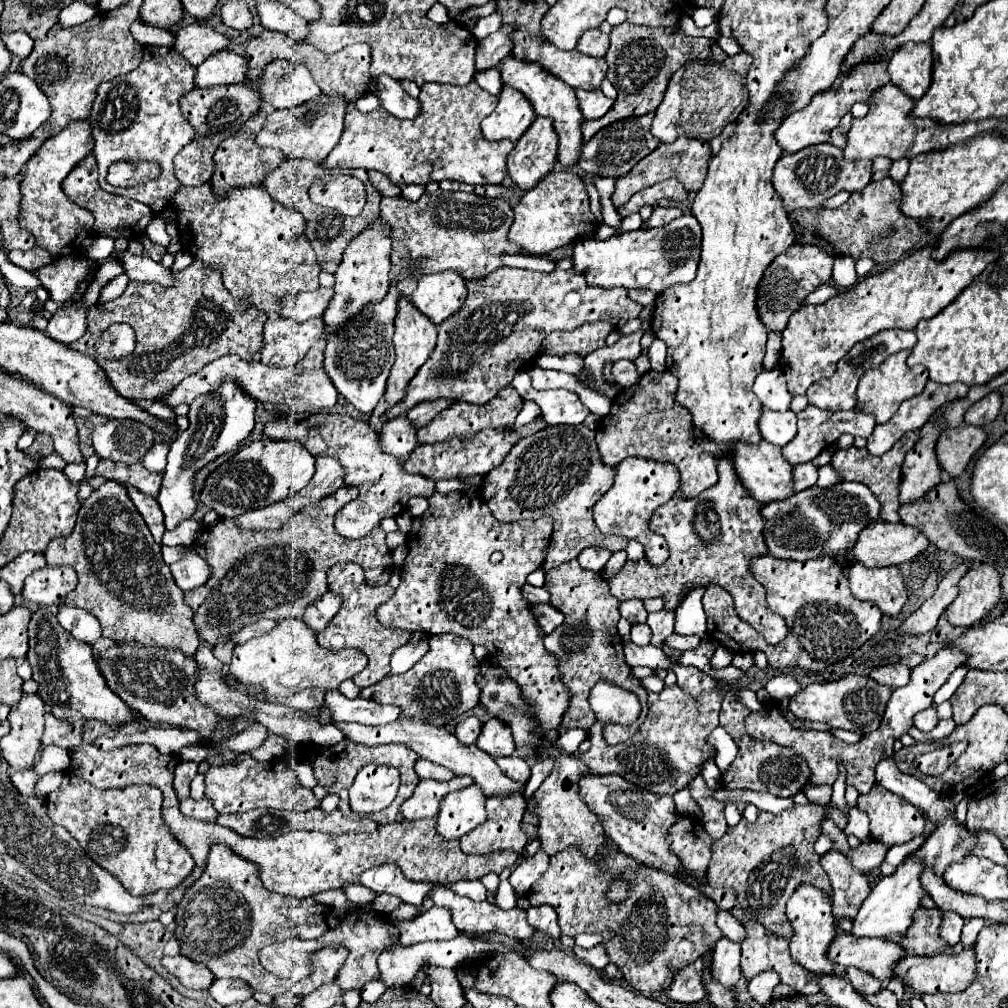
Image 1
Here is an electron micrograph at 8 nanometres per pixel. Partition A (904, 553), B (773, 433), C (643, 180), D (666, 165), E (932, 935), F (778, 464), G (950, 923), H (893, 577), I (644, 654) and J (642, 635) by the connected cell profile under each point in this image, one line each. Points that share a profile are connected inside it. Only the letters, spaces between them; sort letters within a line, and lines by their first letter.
A
B
C D
E
F
G
H
I
J

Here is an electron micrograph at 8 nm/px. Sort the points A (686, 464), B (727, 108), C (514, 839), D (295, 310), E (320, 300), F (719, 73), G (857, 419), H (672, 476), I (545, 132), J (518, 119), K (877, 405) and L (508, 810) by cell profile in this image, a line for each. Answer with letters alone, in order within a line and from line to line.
A
B F
C L
D E
G
H
I
J
K

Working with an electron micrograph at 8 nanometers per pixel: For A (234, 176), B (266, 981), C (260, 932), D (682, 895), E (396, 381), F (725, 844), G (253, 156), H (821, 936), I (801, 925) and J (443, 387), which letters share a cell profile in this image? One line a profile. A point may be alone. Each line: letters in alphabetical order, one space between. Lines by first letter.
A G
B C
D
E
F
H I
J

